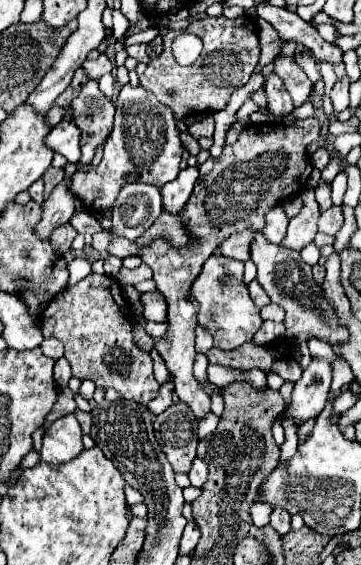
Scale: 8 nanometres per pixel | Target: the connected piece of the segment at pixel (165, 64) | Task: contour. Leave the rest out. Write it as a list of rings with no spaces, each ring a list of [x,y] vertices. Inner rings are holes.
[[[206,16],[204,20],[194,20],[184,30],[202,38],[202,56],[186,68],[176,64],[170,46],[180,30],[170,30],[164,36],[162,54],[150,58],[146,72],[140,76],[140,86],[150,90],[164,106],[168,106],[174,112],[174,118],[200,116],[202,112],[218,112],[228,104],[232,92],[250,80],[250,74],[258,62],[260,42],[256,24],[250,18],[228,20],[226,16]],[[168,90],[172,90],[176,96],[170,98]]]

